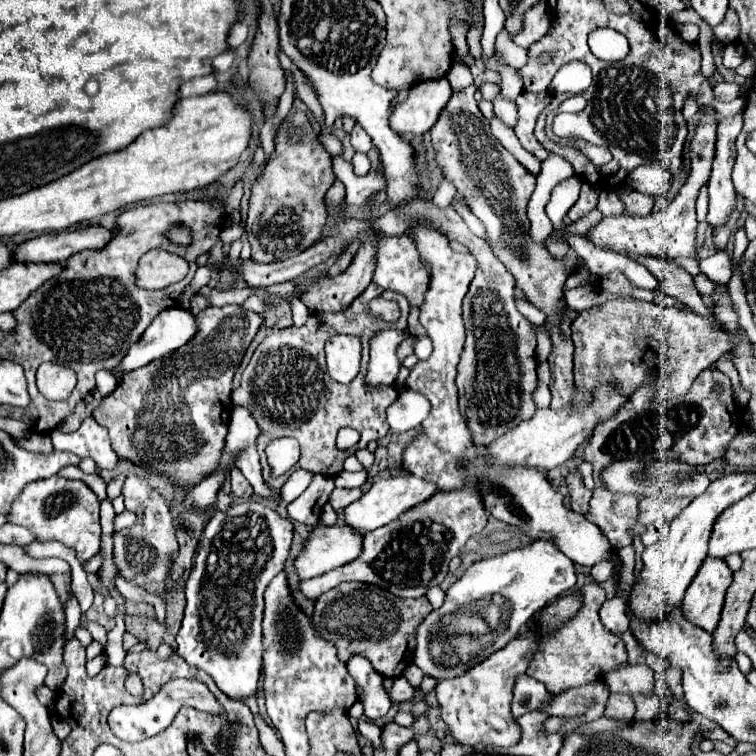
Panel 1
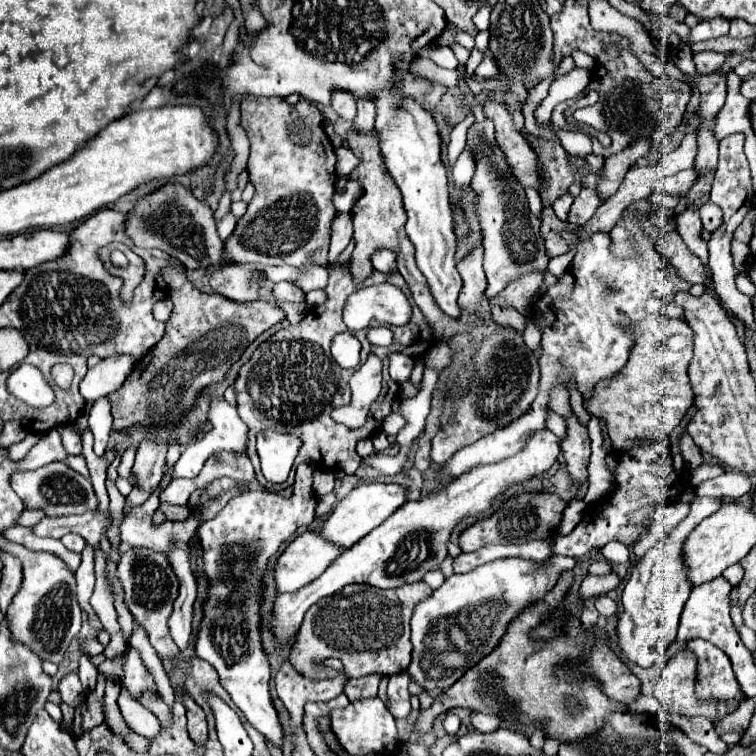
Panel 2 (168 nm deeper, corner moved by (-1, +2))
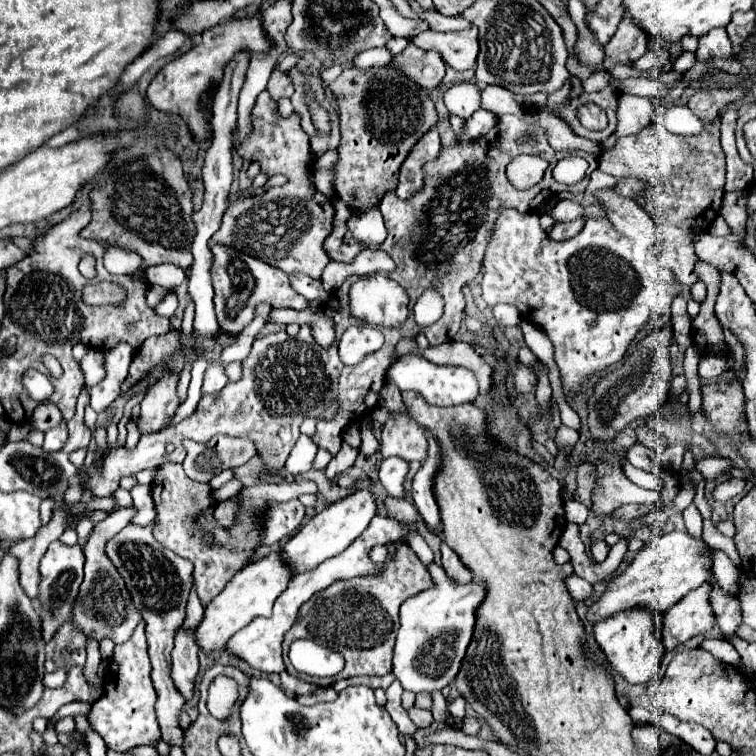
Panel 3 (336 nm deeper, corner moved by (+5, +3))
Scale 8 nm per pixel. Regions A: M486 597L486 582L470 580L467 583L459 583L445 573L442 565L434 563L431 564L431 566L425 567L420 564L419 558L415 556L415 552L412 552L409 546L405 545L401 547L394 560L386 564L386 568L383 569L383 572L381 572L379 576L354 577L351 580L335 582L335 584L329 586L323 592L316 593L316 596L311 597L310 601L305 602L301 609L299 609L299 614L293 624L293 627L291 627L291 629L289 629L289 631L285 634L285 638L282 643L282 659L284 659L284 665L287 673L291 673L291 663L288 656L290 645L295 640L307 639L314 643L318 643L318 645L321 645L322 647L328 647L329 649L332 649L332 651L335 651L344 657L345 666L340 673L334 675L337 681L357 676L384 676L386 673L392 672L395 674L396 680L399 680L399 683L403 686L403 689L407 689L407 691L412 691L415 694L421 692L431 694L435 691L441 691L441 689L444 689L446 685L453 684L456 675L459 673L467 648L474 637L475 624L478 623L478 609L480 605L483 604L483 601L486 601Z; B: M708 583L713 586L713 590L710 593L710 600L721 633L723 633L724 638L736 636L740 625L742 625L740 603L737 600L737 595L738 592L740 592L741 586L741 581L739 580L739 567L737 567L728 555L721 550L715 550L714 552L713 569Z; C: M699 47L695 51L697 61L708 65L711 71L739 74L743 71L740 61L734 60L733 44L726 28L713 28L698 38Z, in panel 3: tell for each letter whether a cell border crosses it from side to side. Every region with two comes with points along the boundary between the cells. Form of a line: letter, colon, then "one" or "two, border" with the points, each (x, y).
A: two, border (426, 567), (432, 584), (412, 594), (399, 607), (392, 671)
B: two, border (712, 573), (715, 582), (725, 593), (736, 596)
C: one

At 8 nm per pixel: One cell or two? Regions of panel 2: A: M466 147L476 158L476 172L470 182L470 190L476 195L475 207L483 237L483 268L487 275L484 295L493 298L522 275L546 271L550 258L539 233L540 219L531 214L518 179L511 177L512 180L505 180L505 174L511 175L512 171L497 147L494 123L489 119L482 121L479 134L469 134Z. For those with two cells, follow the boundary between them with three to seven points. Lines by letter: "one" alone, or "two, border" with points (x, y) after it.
A: one

